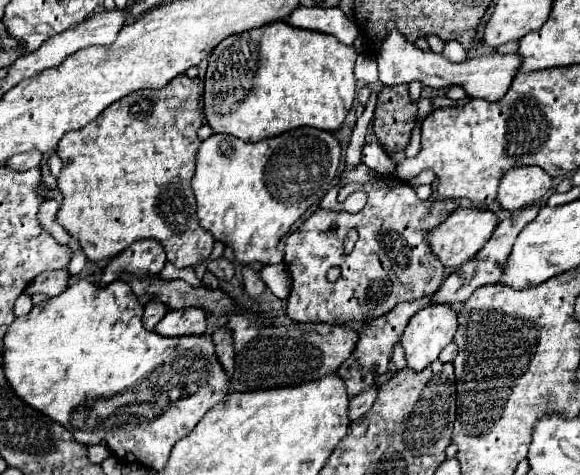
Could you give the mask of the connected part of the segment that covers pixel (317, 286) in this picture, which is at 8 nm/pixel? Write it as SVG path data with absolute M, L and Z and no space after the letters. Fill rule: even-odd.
M387 176L387 178L393 178L395 182L391 182L389 186L349 184L349 186L345 186L345 188L339 190L337 202L343 202L343 200L345 200L351 192L355 192L355 190L363 190L363 192L367 194L367 204L365 204L365 208L363 208L361 212L349 214L349 212L345 212L345 210L337 210L337 212L335 212L335 210L319 208L319 210L317 210L315 214L311 214L297 230L293 230L293 232L287 236L287 240L285 240L285 256L283 256L283 262L285 262L285 266L287 266L289 274L291 274L291 294L289 294L289 304L287 304L287 316L289 316L291 320L295 320L295 322L329 322L329 324L349 322L349 320L371 320L371 318L375 318L375 316L387 314L387 312L393 310L393 306L399 304L399 302L409 302L409 300L417 300L417 298L429 296L429 294L433 294L433 292L441 286L441 282L445 280L445 270L443 270L443 264L439 262L439 258L431 252L431 248L429 248L429 244L427 244L427 240L425 240L425 232L431 230L431 228L435 228L437 224L441 224L443 218L449 216L449 214L455 210L455 202L453 202L453 200L433 200L433 198L429 198L429 200L419 200L413 186L407 186L407 184L403 186L395 176ZM333 224L337 224L337 232L333 232L333 228L331 228ZM349 230L357 230L357 232L359 232L359 242L355 244L355 248L353 248L351 254L345 254L345 250L343 250L343 240L345 240L345 236L347 236ZM333 266L339 266L339 268L343 270L341 276L339 276L339 280L335 280L335 282L327 280L327 272L329 272L329 268L333 268Z

